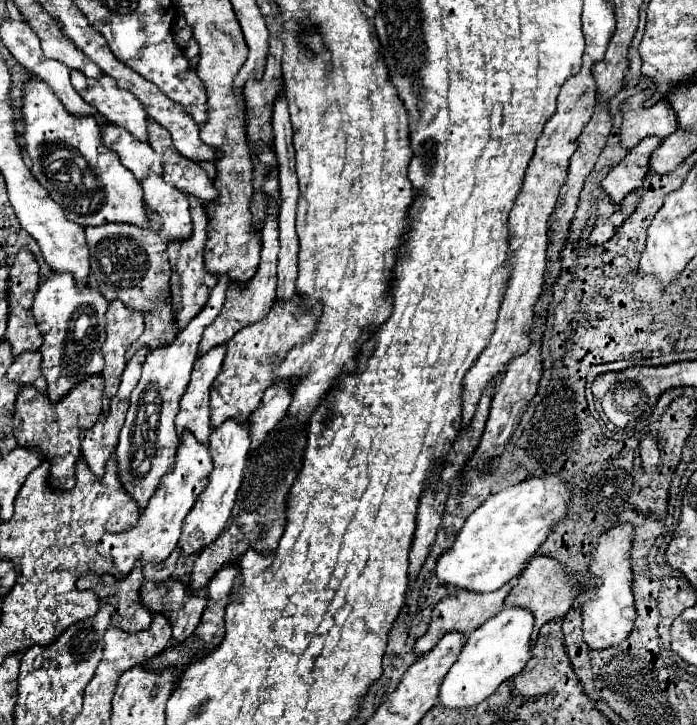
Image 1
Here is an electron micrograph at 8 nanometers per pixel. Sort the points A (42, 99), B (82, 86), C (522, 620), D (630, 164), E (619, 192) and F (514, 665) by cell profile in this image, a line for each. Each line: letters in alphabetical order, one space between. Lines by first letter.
A
B
C F
D E

